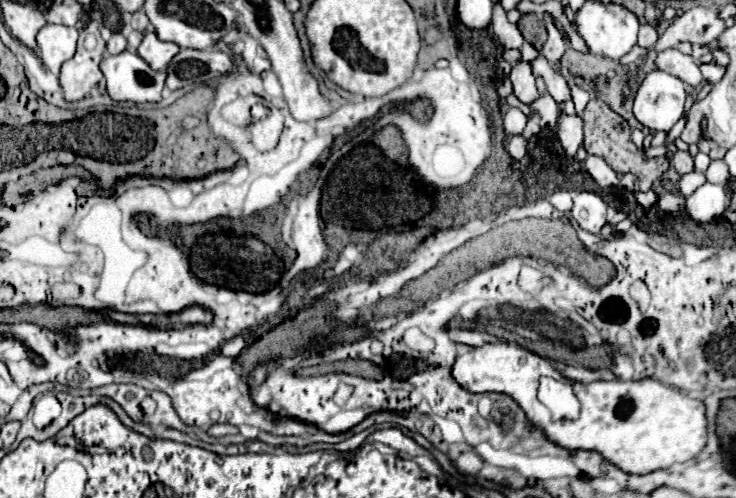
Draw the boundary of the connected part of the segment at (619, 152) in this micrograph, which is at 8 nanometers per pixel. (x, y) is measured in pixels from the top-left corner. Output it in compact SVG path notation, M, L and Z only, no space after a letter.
M588 101L584 109L584 147L590 155L602 157L618 175L632 173L638 179L638 185L642 191L648 191L656 181L660 181L662 173L670 167L670 157L655 157L644 159L640 149L630 139L630 125L624 117L620 117L610 105L604 101Z

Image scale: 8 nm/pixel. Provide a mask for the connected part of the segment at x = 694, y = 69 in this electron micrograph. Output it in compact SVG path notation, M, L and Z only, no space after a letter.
M678 49L660 51L656 57L656 67L682 79L690 87L698 87L702 83L702 73L700 73L698 63L690 55L680 53Z

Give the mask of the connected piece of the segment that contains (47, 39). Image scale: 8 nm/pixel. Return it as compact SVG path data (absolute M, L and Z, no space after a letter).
M44 25L36 35L42 65L54 75L58 75L62 63L76 53L76 41L78 41L76 27Z

